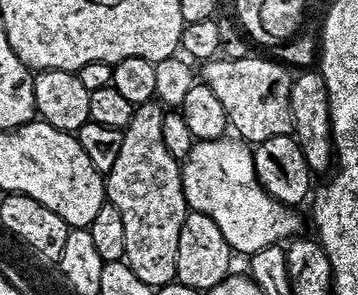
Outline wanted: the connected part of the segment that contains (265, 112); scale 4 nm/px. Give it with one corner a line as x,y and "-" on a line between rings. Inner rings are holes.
236,56
233,60
217,58
207,61
203,65
203,83
214,90
218,102
222,102
222,110
226,110
226,118
231,131
239,139
255,146
266,142
266,138
278,138
279,136
291,136
292,130
292,111
290,110
290,86
292,85
293,73
285,65
275,59
267,60
264,56

